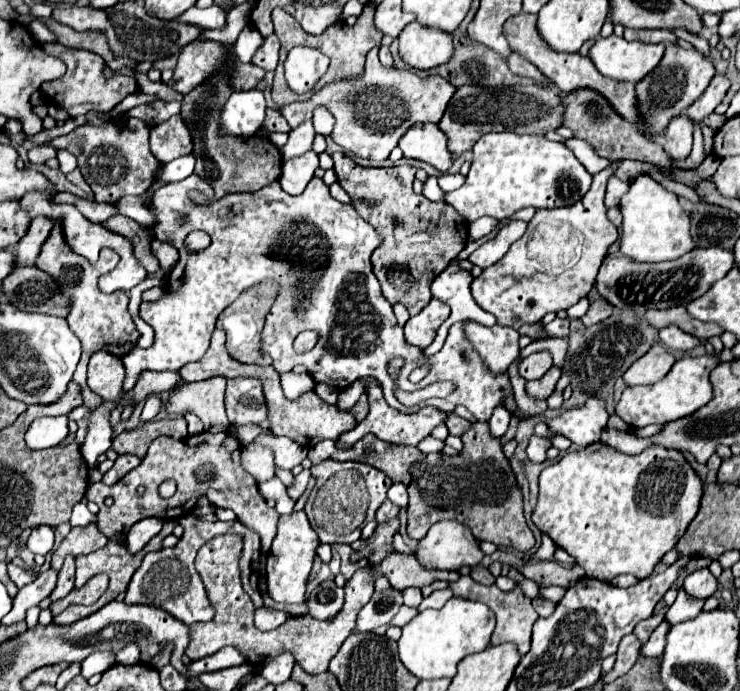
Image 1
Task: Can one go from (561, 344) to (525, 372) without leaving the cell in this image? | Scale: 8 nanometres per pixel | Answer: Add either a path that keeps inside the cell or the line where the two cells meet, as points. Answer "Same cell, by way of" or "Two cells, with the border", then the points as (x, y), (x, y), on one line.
Two cells, with the border (523, 358), (527, 358), (528, 356), (530, 356), (530, 354), (541, 352), (542, 350), (550, 351), (550, 354), (553, 358), (553, 366)

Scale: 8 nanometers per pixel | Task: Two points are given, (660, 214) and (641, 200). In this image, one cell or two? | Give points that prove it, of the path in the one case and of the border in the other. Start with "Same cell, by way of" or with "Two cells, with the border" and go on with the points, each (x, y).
Same cell, by way of (654, 202)

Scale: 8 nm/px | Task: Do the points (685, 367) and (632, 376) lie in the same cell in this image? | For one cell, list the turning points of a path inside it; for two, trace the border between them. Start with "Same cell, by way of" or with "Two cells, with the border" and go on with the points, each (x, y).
Two cells, with the border (628, 387), (650, 385), (659, 382), (672, 369), (672, 366), (674, 366), (674, 364), (677, 362), (678, 356)

